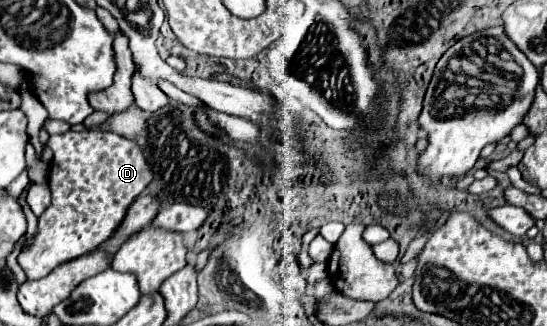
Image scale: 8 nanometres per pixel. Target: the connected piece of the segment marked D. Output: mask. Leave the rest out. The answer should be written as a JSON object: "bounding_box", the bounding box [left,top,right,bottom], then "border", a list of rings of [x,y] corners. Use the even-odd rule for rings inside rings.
{"bounding_box":[18,130,154,280],"border":[[[86,130],[86,132],[66,132],[66,134],[54,134],[48,138],[46,146],[54,152],[52,166],[50,166],[50,176],[48,184],[52,190],[52,204],[44,210],[44,214],[38,218],[38,236],[30,250],[22,252],[18,256],[18,264],[26,272],[30,280],[44,278],[50,274],[56,266],[70,262],[78,256],[94,252],[100,244],[110,240],[118,226],[122,224],[128,206],[136,200],[136,196],[152,182],[154,174],[150,170],[150,164],[146,162],[142,148],[128,140],[122,138],[114,132],[96,132],[96,130]]]}

